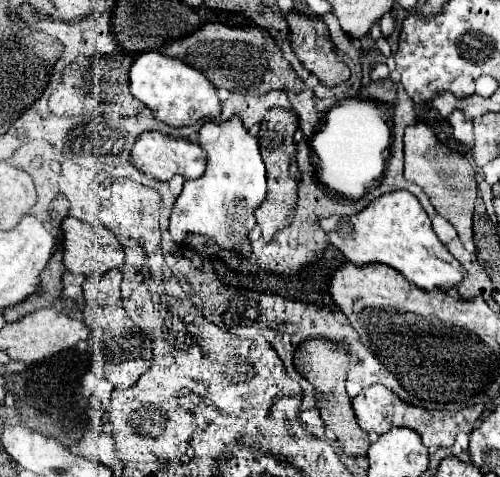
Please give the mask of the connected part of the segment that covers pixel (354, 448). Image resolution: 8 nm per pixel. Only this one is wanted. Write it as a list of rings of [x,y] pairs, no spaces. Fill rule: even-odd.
[[[324,338],[302,342],[298,346],[296,354],[294,354],[294,368],[296,368],[296,372],[300,376],[304,376],[306,380],[310,380],[310,384],[314,384],[314,392],[318,396],[316,408],[320,412],[320,418],[322,418],[324,426],[334,432],[334,436],[342,444],[342,450],[344,450],[346,456],[366,456],[366,450],[370,446],[368,434],[358,428],[354,412],[352,412],[350,398],[348,398],[348,394],[344,390],[346,364],[348,364],[346,352],[340,352],[330,340],[324,340]]]

